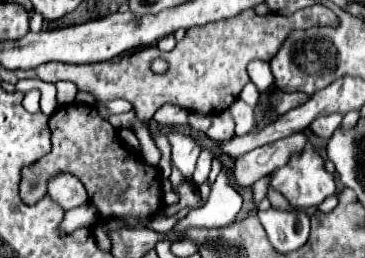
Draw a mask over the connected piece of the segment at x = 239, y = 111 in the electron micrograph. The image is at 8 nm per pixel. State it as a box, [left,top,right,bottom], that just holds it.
[230,98,256,136]

